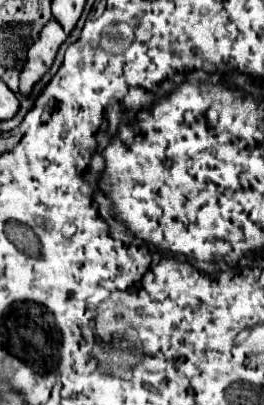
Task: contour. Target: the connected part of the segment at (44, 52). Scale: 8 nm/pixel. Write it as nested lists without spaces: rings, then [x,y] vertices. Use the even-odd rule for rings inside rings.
[[[51,20],[43,30],[41,30],[41,36],[39,40],[29,48],[29,54],[27,54],[27,64],[21,72],[21,94],[23,96],[29,96],[35,82],[39,82],[47,70],[53,66],[53,60],[57,56],[57,50],[59,46],[67,40],[63,28]]]

